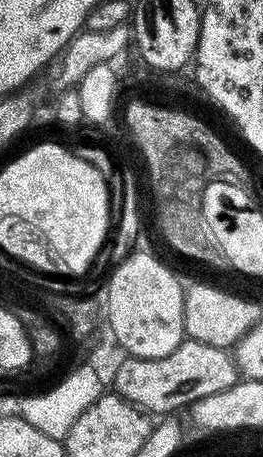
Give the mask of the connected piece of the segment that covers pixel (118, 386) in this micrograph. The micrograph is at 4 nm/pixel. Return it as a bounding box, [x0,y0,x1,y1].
[112,338,238,417]

